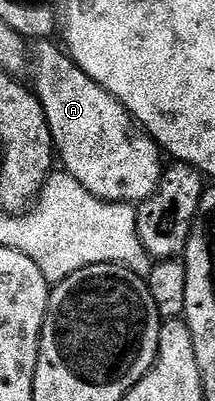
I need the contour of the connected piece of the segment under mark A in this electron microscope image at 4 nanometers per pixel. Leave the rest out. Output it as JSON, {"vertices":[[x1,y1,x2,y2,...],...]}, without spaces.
{"vertices":[[51,40,36,41,34,46,35,51,31,50,29,54,30,69,33,75,35,74,33,92,43,105,58,161,63,161,62,169,77,179,90,194,106,202,143,204,154,198,165,169,160,145,139,126,131,113,106,88,97,85,94,79,78,66,70,54,60,47,59,51]]}

